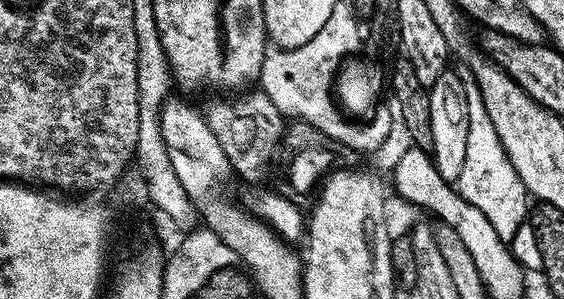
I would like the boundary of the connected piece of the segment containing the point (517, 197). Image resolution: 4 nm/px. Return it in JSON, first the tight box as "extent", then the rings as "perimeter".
{"extent":[456,84,532,242],"perimeter":[[[466,84],[466,97],[470,111],[468,154],[464,158],[464,170],[460,170],[456,191],[472,206],[476,206],[476,210],[480,210],[484,218],[488,218],[492,230],[496,230],[501,240],[514,242],[522,224],[527,223],[531,215],[532,200],[526,187],[520,182],[520,176],[516,174],[516,166],[512,166],[500,142],[500,134],[496,134],[496,126],[492,126],[492,118],[488,116],[488,110],[482,101],[482,92],[477,84]]]}

